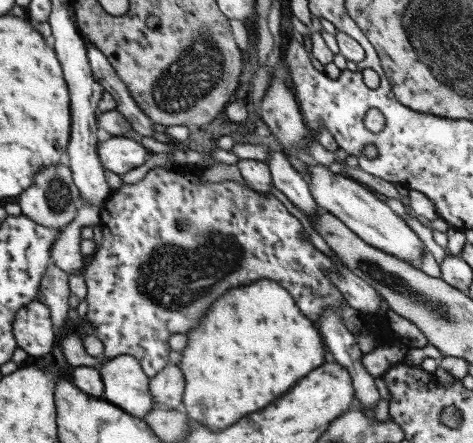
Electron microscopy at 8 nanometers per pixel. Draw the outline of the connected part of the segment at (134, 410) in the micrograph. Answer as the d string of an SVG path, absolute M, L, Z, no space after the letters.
M132 356L104 360L98 372L104 386L104 402L122 408L128 416L138 420L144 420L150 410L156 408L154 396L148 390L150 380Z

